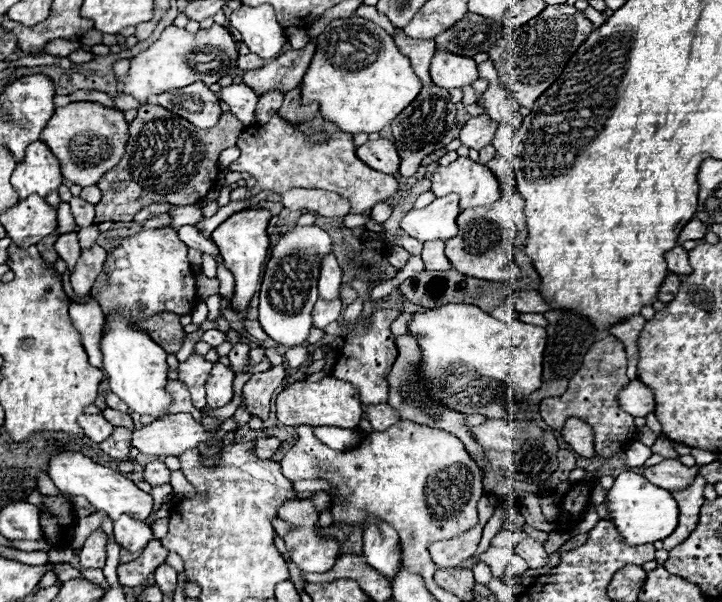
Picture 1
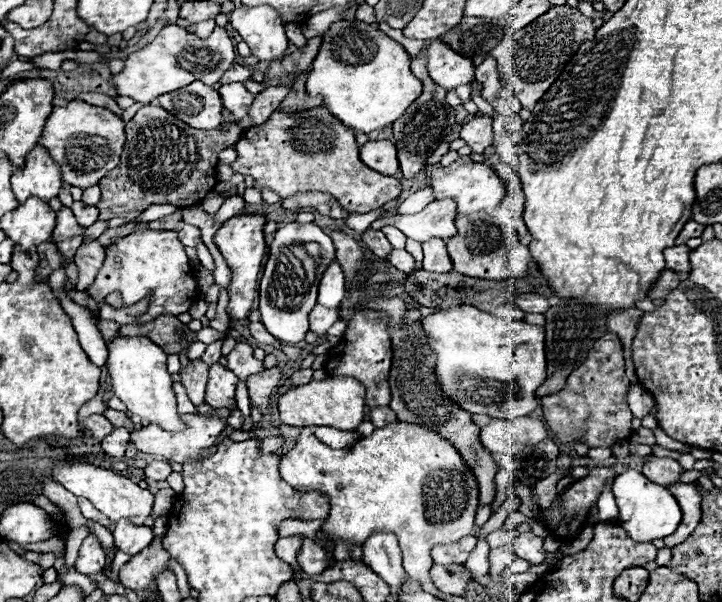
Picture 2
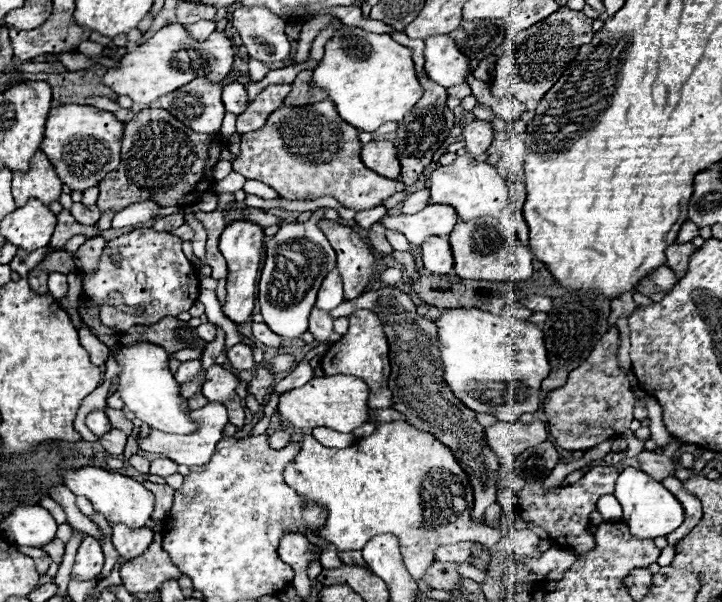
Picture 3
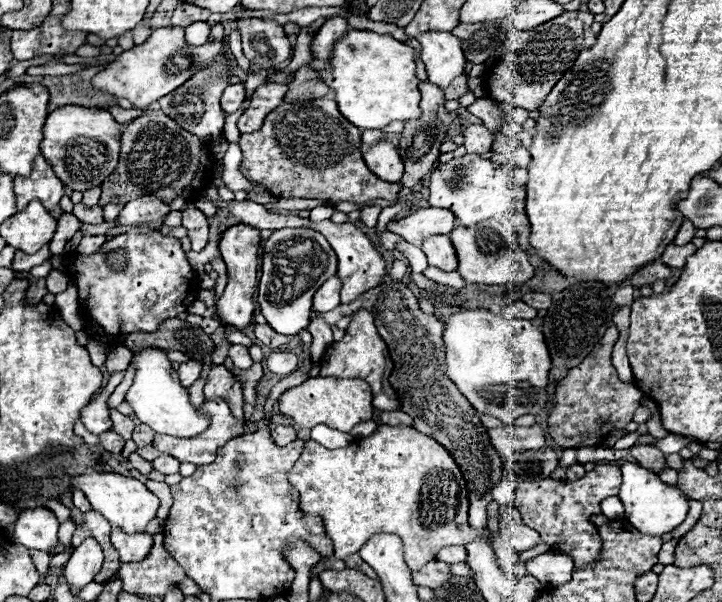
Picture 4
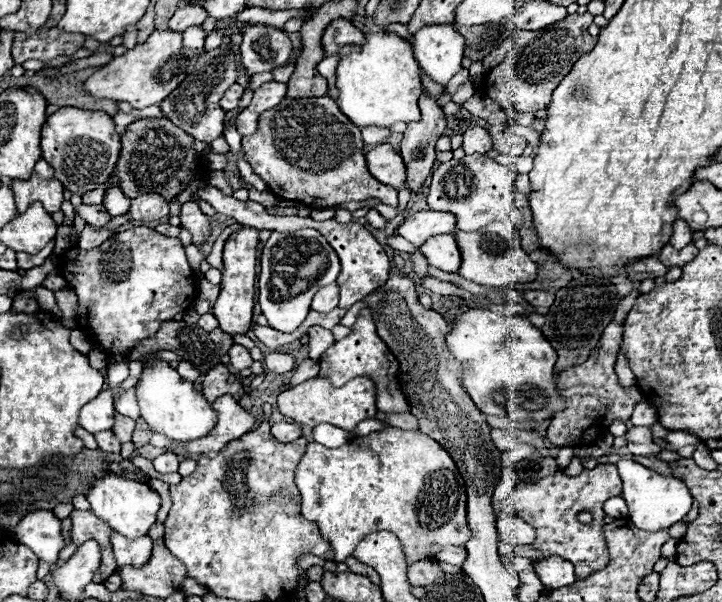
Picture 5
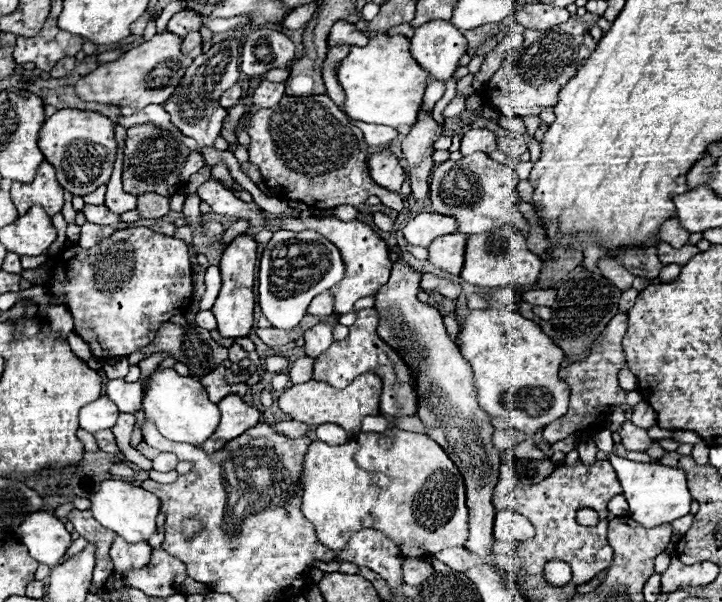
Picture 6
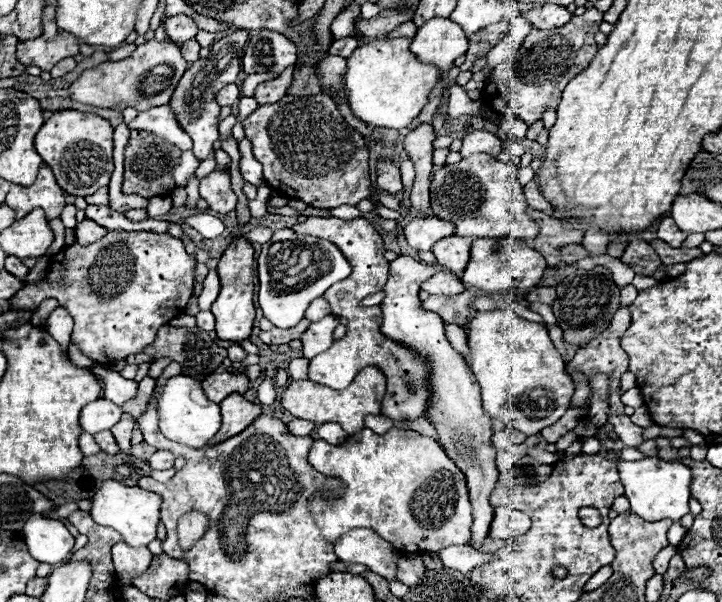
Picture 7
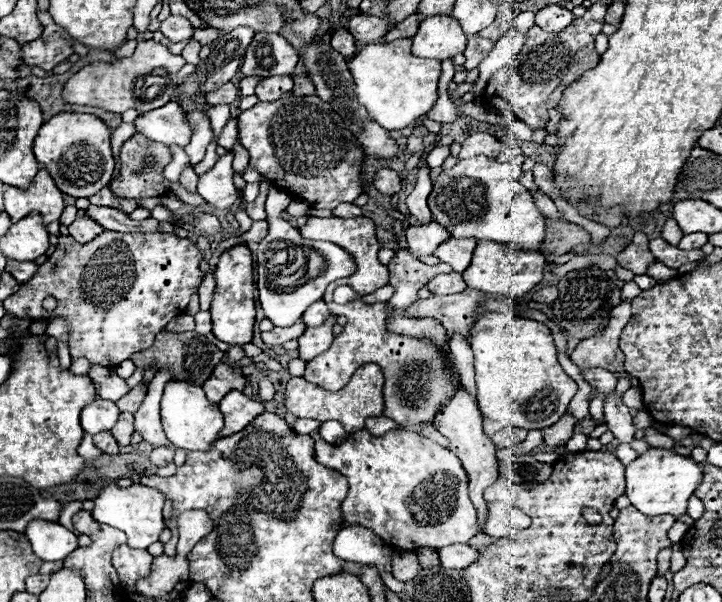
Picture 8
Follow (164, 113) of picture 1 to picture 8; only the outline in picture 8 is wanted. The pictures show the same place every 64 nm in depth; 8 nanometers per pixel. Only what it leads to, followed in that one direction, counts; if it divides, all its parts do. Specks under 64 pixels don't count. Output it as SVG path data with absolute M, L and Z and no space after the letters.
M136 132L130 140L124 142L120 160L122 160L120 176L110 182L110 188L116 196L122 196L122 198L154 198L154 196L164 196L170 192L170 180L164 178L164 168L172 162L172 152L166 144L152 142L146 136L140 136L140 132Z

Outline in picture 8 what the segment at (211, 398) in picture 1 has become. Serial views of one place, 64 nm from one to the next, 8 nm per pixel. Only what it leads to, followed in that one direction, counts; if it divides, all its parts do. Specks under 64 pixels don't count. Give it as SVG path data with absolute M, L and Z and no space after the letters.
M222 362L216 366L216 372L212 372L212 376L202 384L208 400L214 404L218 404L232 390L244 390L244 386L246 376L242 376L240 372L236 372L236 368L226 366Z

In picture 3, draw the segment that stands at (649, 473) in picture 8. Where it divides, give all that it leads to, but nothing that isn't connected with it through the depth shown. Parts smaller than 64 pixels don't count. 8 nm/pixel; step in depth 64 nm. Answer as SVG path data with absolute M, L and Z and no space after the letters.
M626 468L624 472L620 472L620 476L616 480L614 496L618 498L618 502L622 504L622 510L624 510L622 520L628 524L630 532L640 540L666 536L684 522L684 508L676 500L676 496L670 490L666 490L660 482L644 476L644 472L640 472L636 468Z

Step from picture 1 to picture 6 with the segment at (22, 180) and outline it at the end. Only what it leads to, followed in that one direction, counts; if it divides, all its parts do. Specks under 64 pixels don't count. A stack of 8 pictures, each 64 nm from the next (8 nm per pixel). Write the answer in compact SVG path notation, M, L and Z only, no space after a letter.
M42 162L38 166L38 172L30 184L12 182L10 194L20 216L24 216L34 204L44 206L46 214L54 216L62 210L62 204L64 204L64 198L62 198L64 188L60 188L60 184L56 182L54 168L48 162Z

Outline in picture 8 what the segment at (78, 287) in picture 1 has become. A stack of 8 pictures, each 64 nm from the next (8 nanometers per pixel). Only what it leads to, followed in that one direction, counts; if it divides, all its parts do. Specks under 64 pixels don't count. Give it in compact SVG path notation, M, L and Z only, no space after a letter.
M90 216L76 218L72 222L72 226L68 226L68 230L70 230L70 236L80 244L88 244L88 242L92 242L96 236L100 236L104 232L104 228L100 228L100 224L96 224Z

